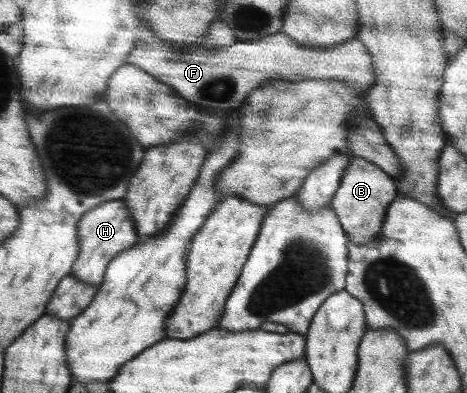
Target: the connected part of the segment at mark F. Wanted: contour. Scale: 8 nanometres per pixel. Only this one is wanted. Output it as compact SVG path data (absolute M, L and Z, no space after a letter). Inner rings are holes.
M277 32L268 37L256 41L236 41L235 44L225 47L206 47L203 44L185 45L185 48L177 48L169 42L147 38L140 42L134 51L127 57L126 63L137 65L146 70L151 76L156 76L157 81L173 85L173 88L182 95L187 103L193 103L195 113L199 111L201 117L215 117L223 121L223 129L226 119L235 113L246 101L246 97L255 89L259 88L265 81L299 81L306 80L311 83L327 80L341 80L351 85L355 90L370 91L375 83L377 67L370 51L356 38L345 41L343 44L331 46L330 48L312 48L311 46L300 46L289 34Z

